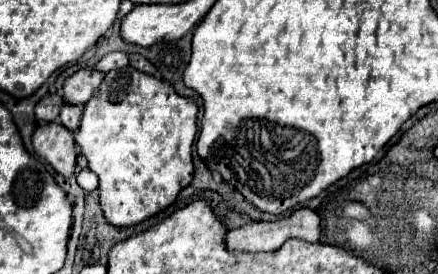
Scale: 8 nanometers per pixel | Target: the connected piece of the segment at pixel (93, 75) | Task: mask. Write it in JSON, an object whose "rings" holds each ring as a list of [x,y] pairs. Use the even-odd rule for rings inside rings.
{"rings":[[[80,69],[74,75],[70,75],[64,83],[64,101],[66,103],[86,103],[98,85],[102,83],[104,73],[96,69]]]}

